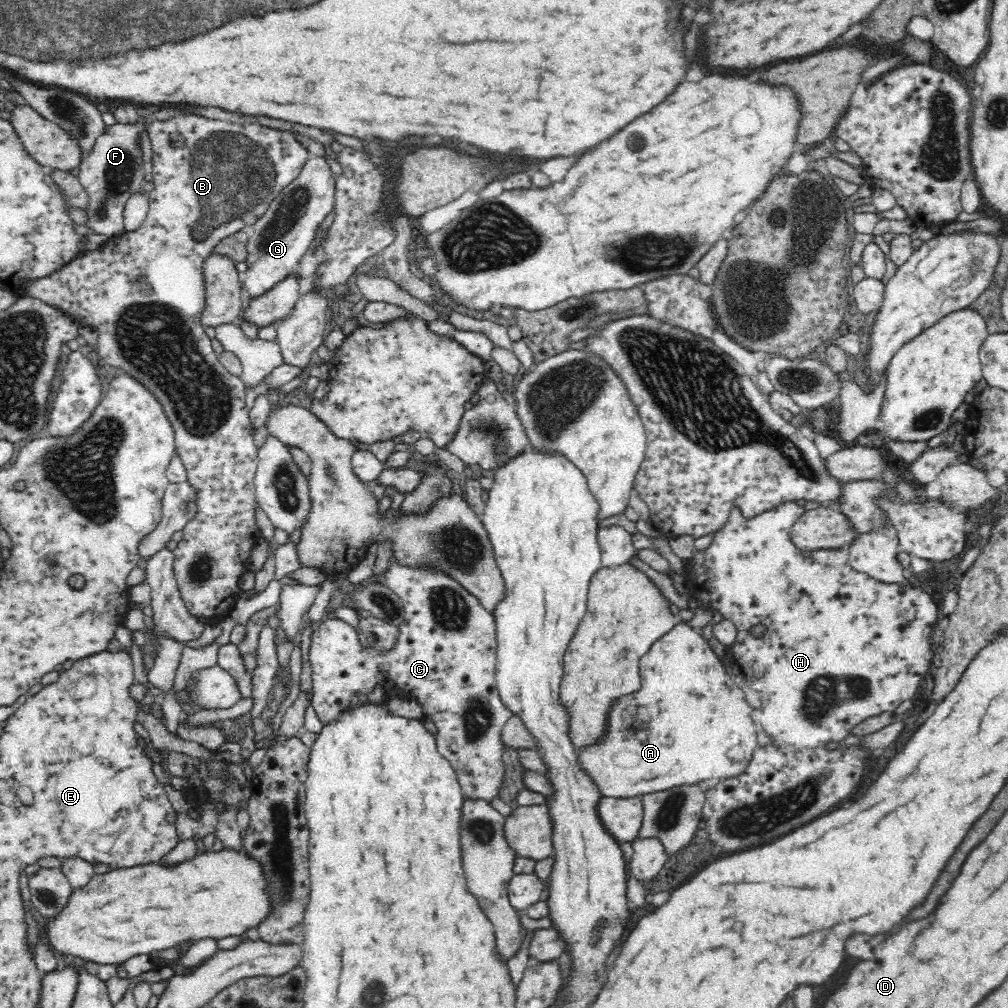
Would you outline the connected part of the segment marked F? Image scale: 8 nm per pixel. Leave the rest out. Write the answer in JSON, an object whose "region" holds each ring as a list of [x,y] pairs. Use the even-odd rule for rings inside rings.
{"region":[[[105,125],[92,148],[83,151],[78,178],[92,195],[92,205],[86,208],[90,220],[86,222],[97,232],[116,237],[125,233],[124,208],[134,194],[144,193],[146,176],[152,172],[150,156],[146,156],[146,144],[142,144],[140,132],[144,126]]]}

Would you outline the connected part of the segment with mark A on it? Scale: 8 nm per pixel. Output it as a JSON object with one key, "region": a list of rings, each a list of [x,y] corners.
{"region":[[[686,622],[676,623],[664,636],[660,636],[652,644],[648,654],[642,658],[642,668],[640,668],[642,690],[640,690],[640,694],[634,694],[634,696],[628,696],[626,700],[622,700],[622,704],[618,704],[618,712],[614,712],[614,740],[606,736],[600,746],[588,748],[586,752],[582,752],[576,758],[576,768],[590,781],[590,785],[598,791],[600,797],[641,797],[655,794],[655,792],[666,791],[670,788],[677,788],[678,786],[697,785],[700,782],[707,782],[713,779],[728,779],[738,776],[738,773],[746,770],[746,765],[750,762],[753,752],[757,748],[757,734],[752,718],[750,718],[752,710],[750,710],[750,704],[746,704],[744,692],[740,688],[736,688],[736,684],[730,680],[730,675],[724,672],[724,667],[724,661],[718,658],[714,651],[710,649],[708,641],[702,637],[700,630],[686,625]]]}

